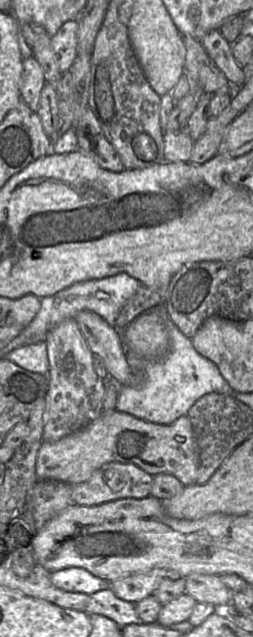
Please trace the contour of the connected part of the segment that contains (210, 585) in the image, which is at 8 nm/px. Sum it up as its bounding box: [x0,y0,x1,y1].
[185,574,233,609]

